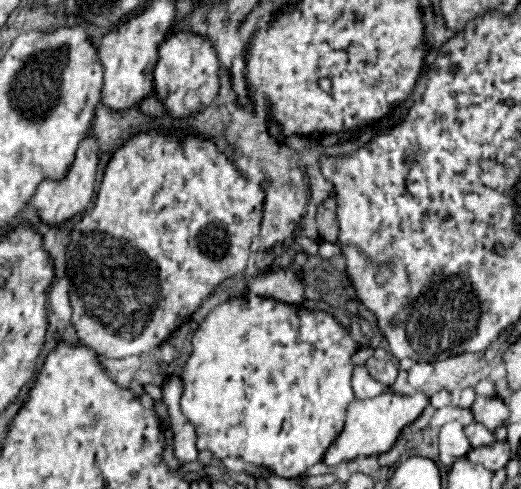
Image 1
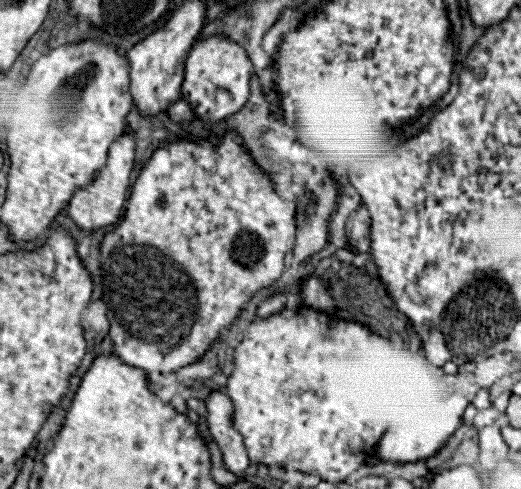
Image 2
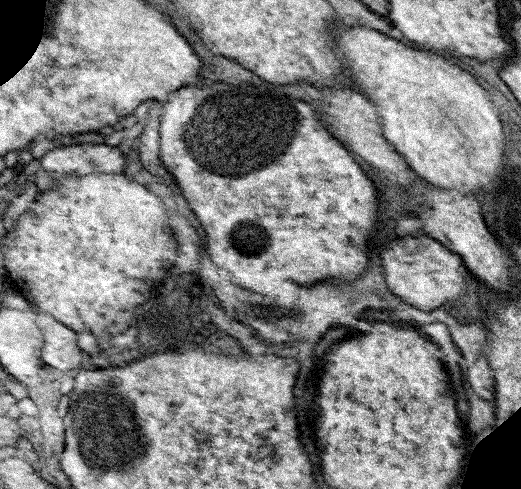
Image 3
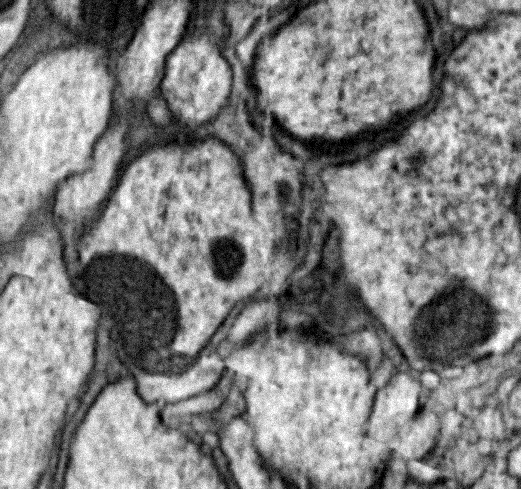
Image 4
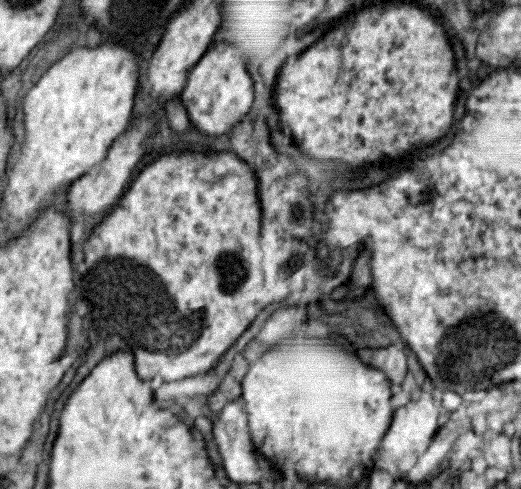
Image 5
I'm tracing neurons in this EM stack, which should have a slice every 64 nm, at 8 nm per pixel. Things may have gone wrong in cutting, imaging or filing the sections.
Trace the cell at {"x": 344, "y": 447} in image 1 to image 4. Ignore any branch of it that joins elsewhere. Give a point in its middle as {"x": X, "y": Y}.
{"x": 414, "y": 442}

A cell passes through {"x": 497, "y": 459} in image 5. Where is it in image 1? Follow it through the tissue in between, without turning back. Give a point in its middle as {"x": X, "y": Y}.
{"x": 488, "y": 411}

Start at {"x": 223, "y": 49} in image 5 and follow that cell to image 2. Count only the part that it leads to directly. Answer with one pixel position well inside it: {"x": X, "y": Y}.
{"x": 218, "y": 83}

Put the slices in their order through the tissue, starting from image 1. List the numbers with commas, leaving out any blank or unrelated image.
1, 2, 3, 4, 5

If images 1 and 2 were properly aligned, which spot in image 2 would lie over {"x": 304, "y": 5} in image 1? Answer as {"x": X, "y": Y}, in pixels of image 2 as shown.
{"x": 329, "y": 11}

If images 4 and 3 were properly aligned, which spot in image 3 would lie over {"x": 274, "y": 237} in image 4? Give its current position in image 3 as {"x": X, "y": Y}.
{"x": 253, "y": 290}

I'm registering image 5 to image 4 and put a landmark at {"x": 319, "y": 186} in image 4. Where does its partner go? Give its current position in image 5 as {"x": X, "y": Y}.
{"x": 330, "y": 210}

